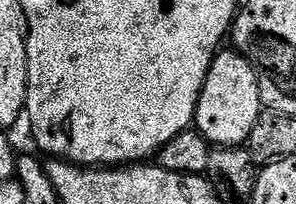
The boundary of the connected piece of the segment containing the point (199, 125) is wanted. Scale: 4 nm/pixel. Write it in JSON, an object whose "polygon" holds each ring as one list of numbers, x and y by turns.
{"polygon":[[222,49,205,77,197,101,195,129,214,147,241,146,248,143,251,128,255,128,255,120,259,120,262,109,257,69,236,49]]}

